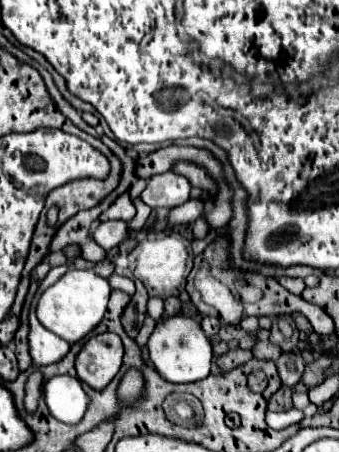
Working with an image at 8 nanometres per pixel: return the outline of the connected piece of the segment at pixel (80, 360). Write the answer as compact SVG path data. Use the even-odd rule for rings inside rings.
M99 333L87 339L77 355L77 377L93 389L103 389L119 371L123 357L121 339L115 333Z

